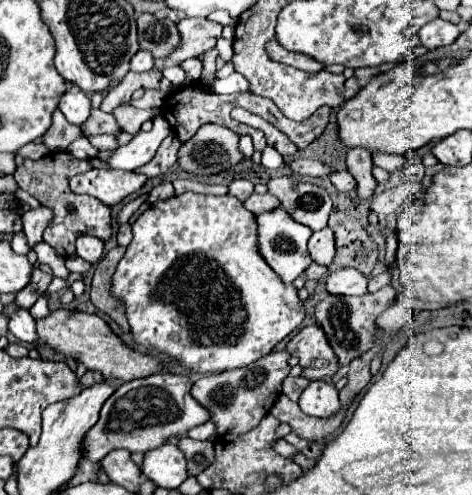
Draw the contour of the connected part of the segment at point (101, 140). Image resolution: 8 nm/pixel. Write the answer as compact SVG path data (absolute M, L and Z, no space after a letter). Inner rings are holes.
M103 134L103 136L95 136L95 138L91 138L91 142L93 142L93 146L97 148L97 150L113 150L113 148L117 148L119 144L117 144L117 134L113 136L107 136L107 134Z

